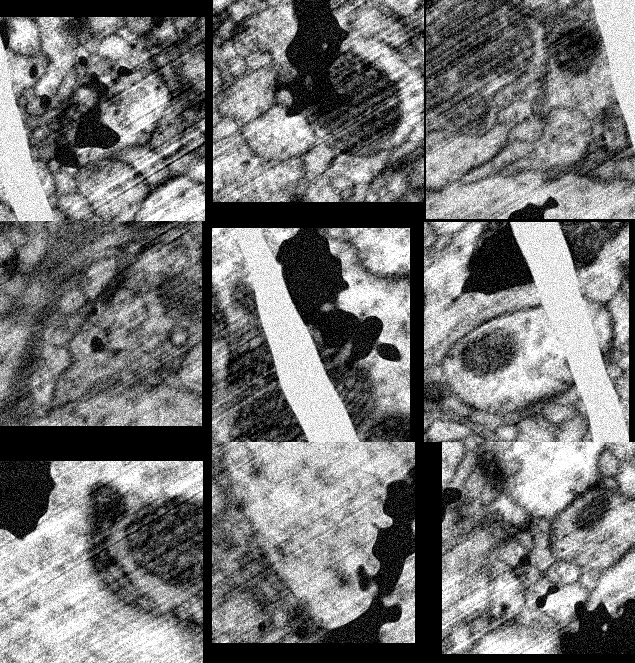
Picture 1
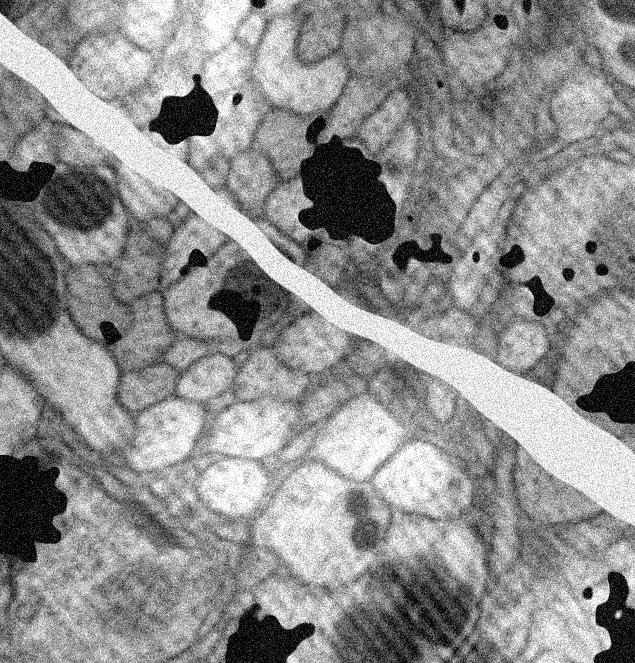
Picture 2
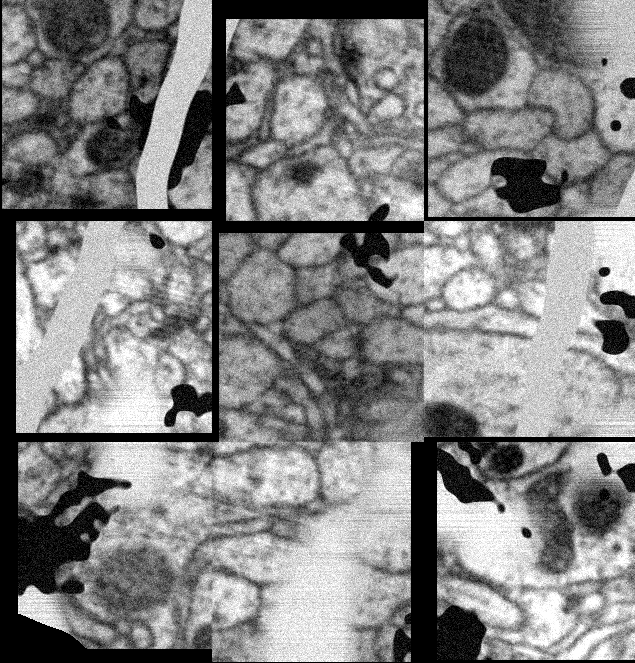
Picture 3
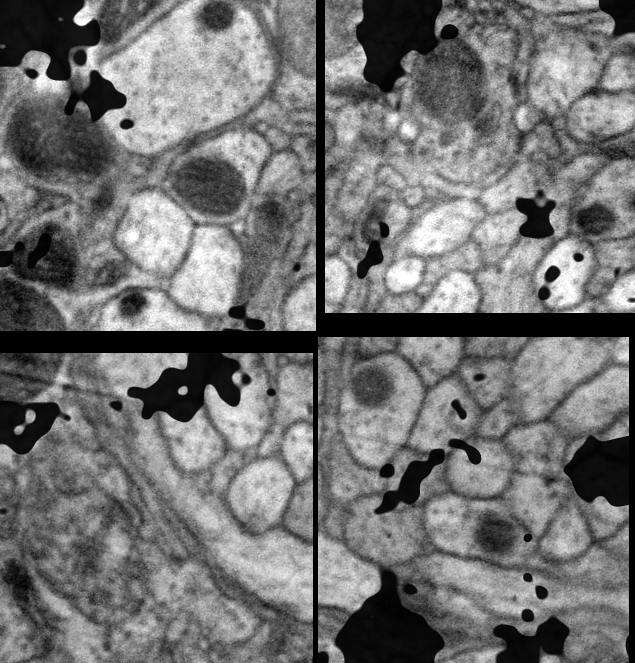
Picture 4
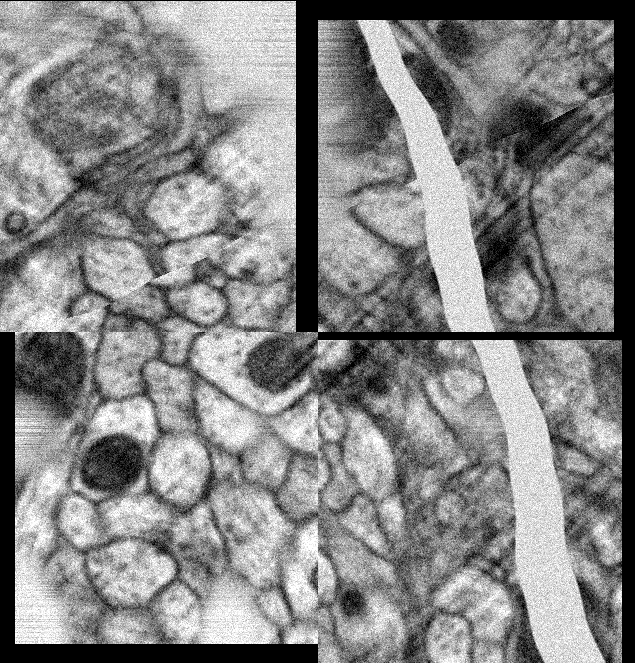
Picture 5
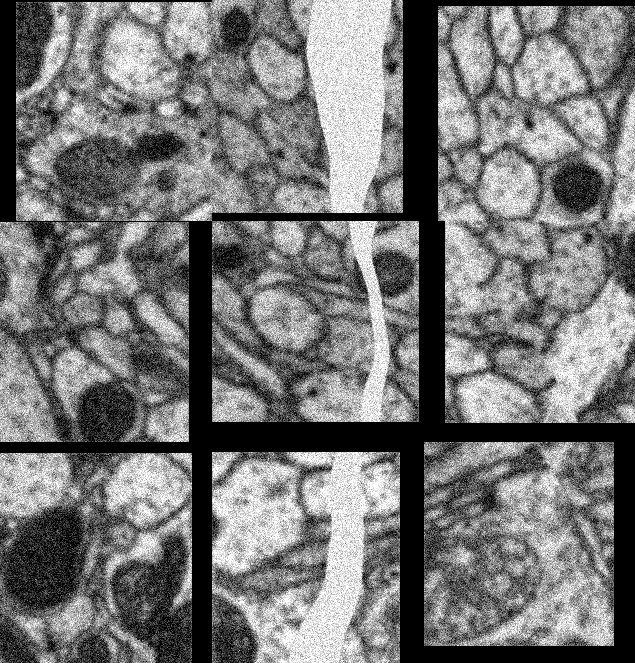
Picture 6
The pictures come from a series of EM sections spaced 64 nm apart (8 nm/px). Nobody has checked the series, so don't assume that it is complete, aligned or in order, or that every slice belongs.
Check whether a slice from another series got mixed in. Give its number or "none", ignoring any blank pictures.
1

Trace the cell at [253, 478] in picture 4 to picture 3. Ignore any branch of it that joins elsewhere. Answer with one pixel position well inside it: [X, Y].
[274, 27]

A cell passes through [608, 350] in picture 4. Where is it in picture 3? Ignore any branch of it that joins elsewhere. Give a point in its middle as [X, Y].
[360, 594]

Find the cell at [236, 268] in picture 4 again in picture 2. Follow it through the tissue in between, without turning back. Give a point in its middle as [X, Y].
[364, 432]

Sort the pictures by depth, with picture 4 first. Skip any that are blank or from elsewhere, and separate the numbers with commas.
4, 6, 5, 2, 3

